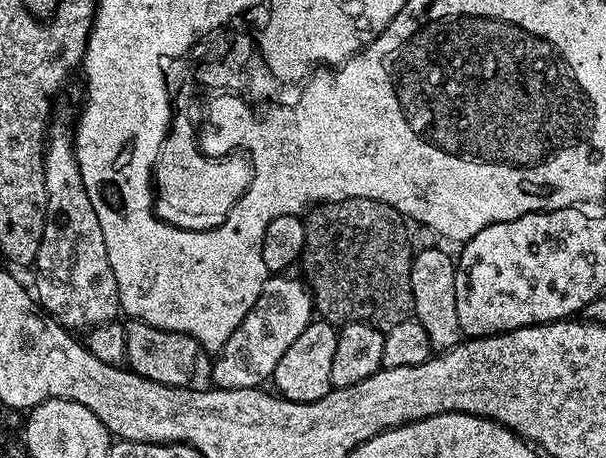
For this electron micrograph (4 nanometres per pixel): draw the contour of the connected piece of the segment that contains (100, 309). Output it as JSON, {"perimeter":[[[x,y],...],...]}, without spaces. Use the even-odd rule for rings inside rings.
{"perimeter":[[[50,123],[45,135],[43,175],[47,211],[41,244],[33,263],[34,297],[50,317],[72,332],[86,332],[92,326],[114,322],[121,314],[119,285],[109,268],[109,256],[105,252],[101,224],[97,224],[97,212],[93,212],[89,192],[85,192],[85,184],[81,180],[70,125]]]}

